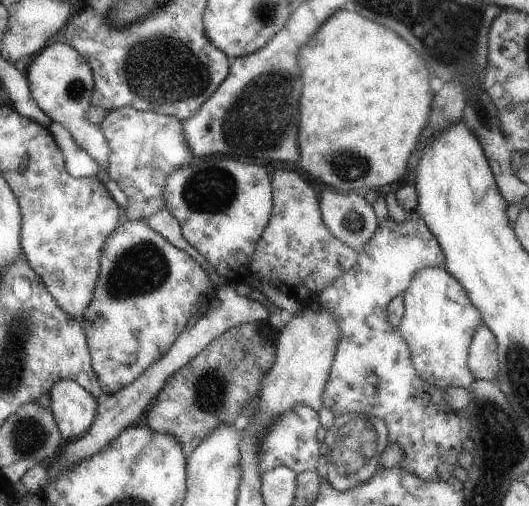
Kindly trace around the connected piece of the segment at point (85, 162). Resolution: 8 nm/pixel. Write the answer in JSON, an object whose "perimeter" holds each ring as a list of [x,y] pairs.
{"perimeter":[[[51,122],[48,129],[60,149],[61,156],[64,157],[65,169],[69,175],[100,180],[100,174],[103,172],[100,165],[76,145],[73,136],[60,123]]]}

